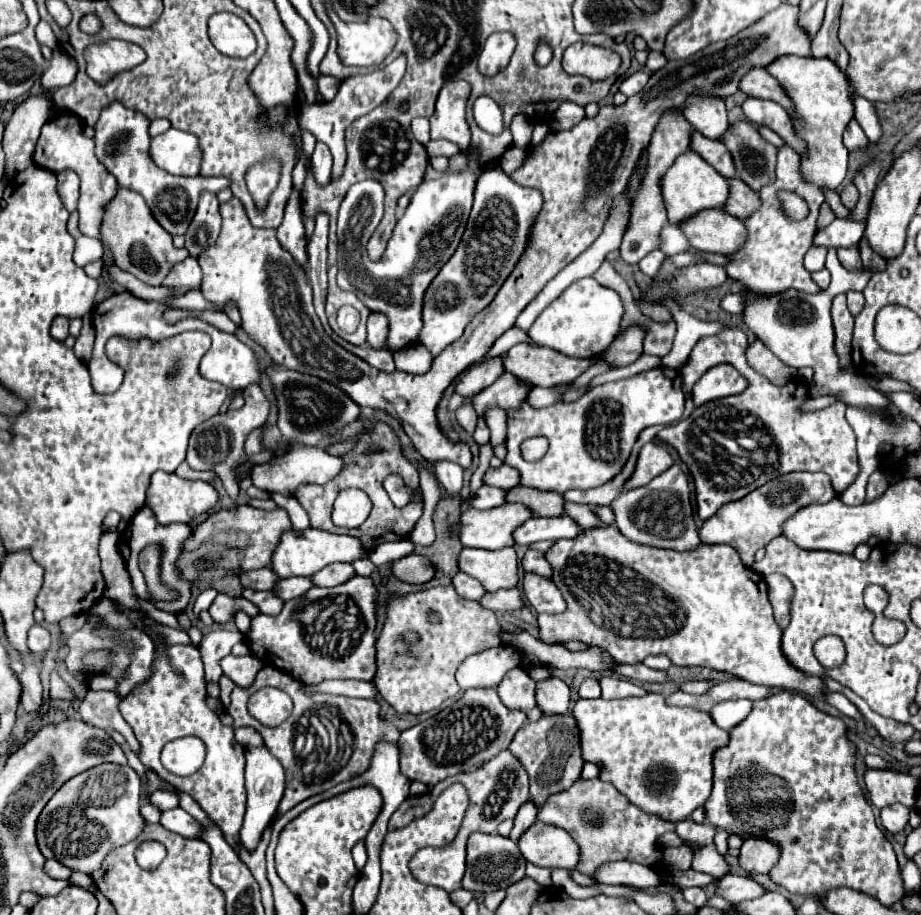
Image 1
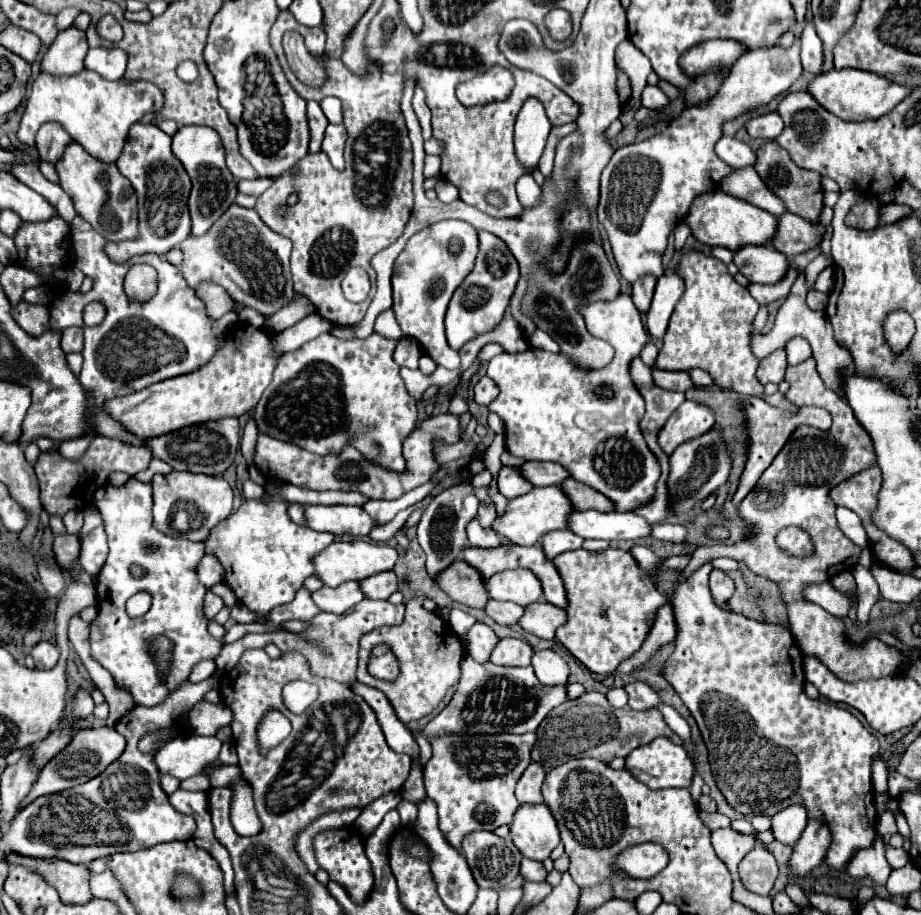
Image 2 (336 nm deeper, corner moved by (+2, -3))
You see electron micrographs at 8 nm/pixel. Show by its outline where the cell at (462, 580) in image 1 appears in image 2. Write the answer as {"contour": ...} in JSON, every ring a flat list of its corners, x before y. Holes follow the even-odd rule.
{"contour":[[489,599,485,605,485,613,491,619,495,619,499,625,515,625,523,613,523,607,519,607,515,603,501,603,501,601]]}

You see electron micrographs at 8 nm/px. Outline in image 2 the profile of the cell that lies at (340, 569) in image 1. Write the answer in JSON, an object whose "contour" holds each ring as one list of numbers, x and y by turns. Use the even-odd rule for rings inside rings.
{"contour":[[385,571,359,581,359,587,369,599,387,599,393,591,397,591,397,583,397,575,393,571]]}

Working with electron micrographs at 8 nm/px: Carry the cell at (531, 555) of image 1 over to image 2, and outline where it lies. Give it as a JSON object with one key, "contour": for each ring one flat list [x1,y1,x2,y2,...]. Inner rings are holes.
{"contour":[[563,529,563,531,549,531,541,539,541,549,543,549,547,559,555,559,563,551,571,551,571,549,581,547,581,543,583,543,583,539,573,535,573,533,569,533,567,529]]}

